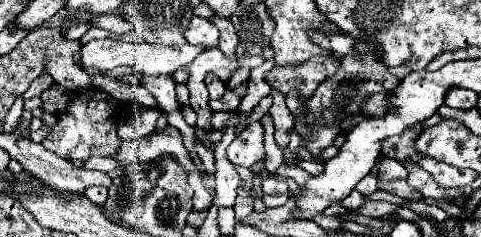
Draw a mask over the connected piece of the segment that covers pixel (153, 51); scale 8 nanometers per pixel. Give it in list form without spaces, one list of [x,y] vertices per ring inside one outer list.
[[[103,38],[103,40],[91,40],[89,44],[85,44],[81,48],[81,64],[85,68],[95,68],[101,72],[113,70],[117,66],[129,66],[129,68],[139,70],[141,74],[157,76],[157,74],[173,74],[175,70],[179,70],[181,66],[191,62],[201,50],[205,50],[205,48],[191,46],[191,44],[161,46],[161,44],[135,44],[135,42],[125,42],[125,40]]]

